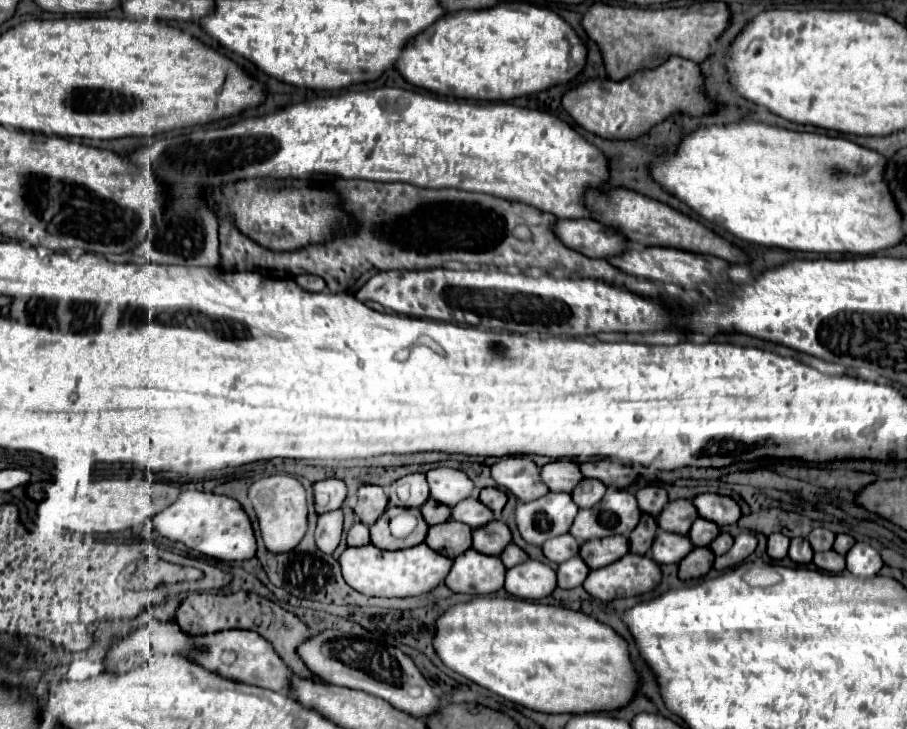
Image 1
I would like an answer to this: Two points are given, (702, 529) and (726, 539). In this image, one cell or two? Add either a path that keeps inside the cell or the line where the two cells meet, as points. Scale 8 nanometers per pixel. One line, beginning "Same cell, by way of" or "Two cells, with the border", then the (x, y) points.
Two cells, with the border (709, 547), (710, 544), (719, 536), (719, 533), (721, 532)

